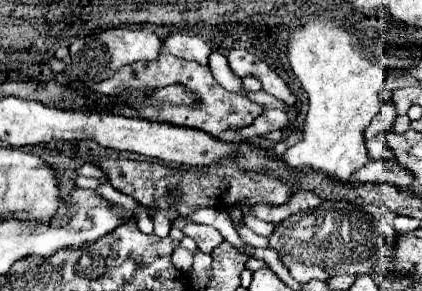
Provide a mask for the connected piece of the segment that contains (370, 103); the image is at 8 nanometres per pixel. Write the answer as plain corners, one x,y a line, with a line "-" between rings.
315,16
303,26
293,28
291,34
285,38
285,46
287,46
287,60
291,64
291,70
299,78
299,82
303,84
309,96
309,112
303,126
303,140
287,148
279,160
293,172
315,170
315,172
325,172
325,176
329,176
331,180
347,182
355,170
359,170
363,164
369,162
363,130
379,112
379,92
383,90
387,72
383,66
379,66
377,62
369,60
363,54
365,44
359,44
355,32
351,32
343,22
335,18

